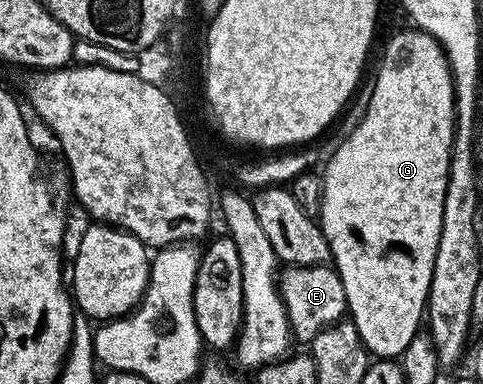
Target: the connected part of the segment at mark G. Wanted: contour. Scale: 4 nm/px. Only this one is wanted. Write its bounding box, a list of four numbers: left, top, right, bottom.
[317,29,455,360]

